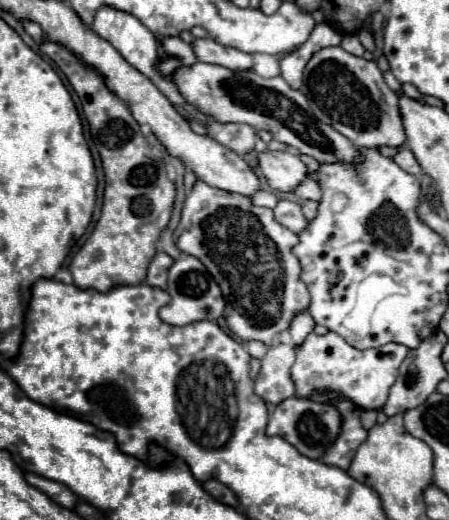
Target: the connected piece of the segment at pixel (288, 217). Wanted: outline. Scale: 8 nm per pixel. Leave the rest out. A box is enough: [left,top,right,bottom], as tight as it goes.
[273,199,309,233]

